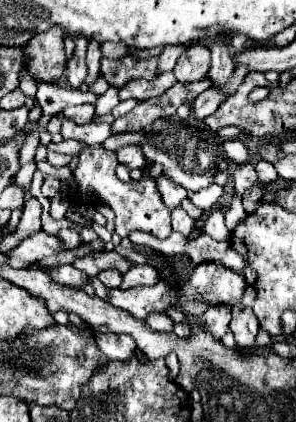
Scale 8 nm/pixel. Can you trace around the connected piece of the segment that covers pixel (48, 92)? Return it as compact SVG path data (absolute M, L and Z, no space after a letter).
M37 82L37 100L42 108L39 126L45 130L47 120L61 112L67 106L77 106L77 104L95 104L99 100L99 94L95 92L81 92L81 90L71 90L71 88L61 88L57 84L45 84Z

